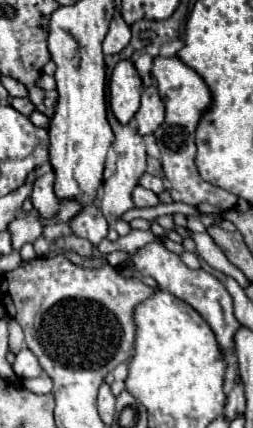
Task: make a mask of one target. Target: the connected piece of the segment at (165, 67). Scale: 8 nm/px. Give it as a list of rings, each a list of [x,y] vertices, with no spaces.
[[[155,57],[151,75],[157,83],[159,97],[165,105],[165,121],[155,131],[155,137],[161,149],[161,165],[171,185],[173,201],[181,201],[189,205],[207,201],[221,209],[233,209],[237,205],[237,197],[231,195],[229,191],[223,191],[203,181],[195,167],[195,123],[199,121],[199,115],[207,111],[207,103],[211,103],[211,93],[207,91],[207,85],[195,71],[191,71],[191,67],[187,67],[177,57]]]

